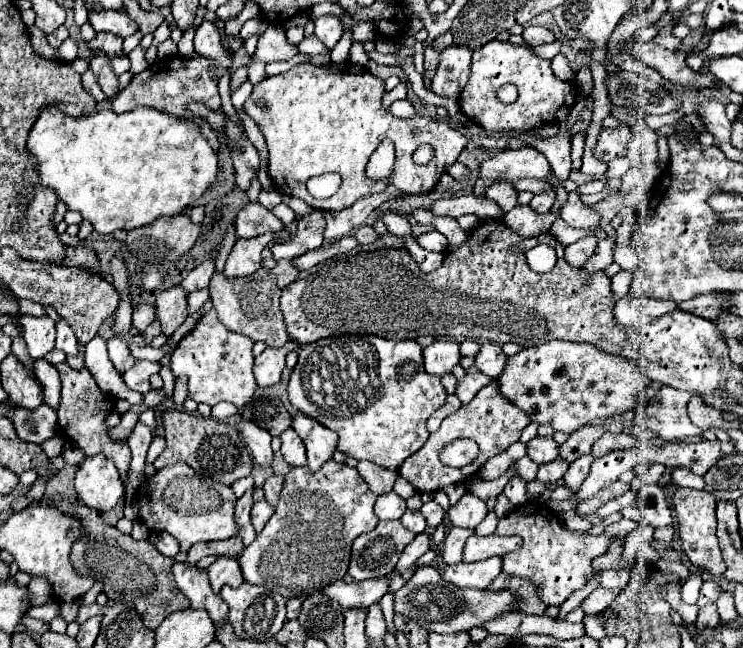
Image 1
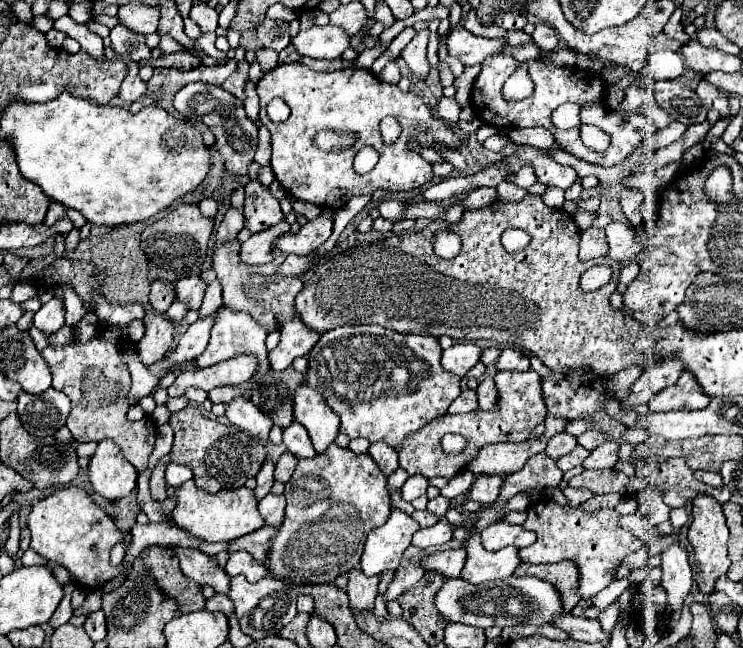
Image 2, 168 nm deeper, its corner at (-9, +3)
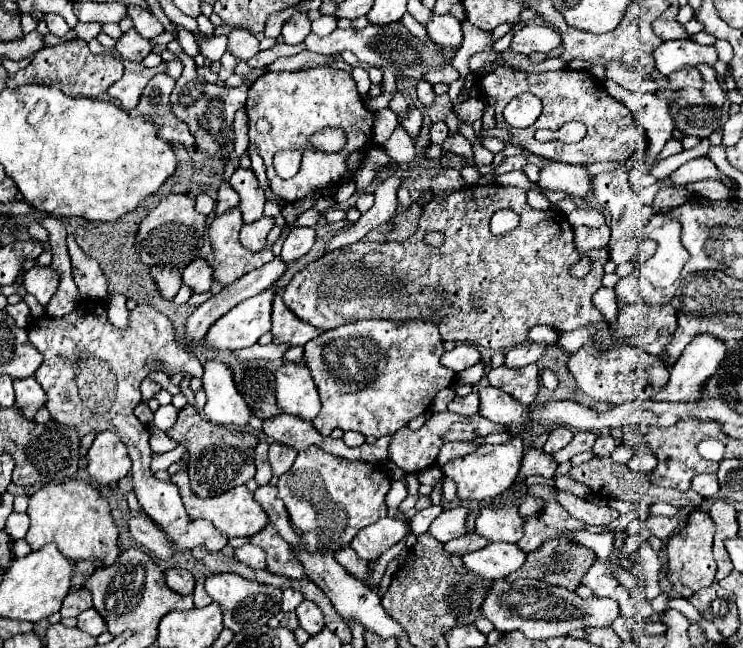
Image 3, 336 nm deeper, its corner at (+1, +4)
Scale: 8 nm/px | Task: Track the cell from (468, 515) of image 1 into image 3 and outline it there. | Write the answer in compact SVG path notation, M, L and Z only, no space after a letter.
M514 434L512 440L506 444L498 444L498 446L482 444L482 446L478 446L476 452L450 460L448 464L442 466L442 472L456 482L458 498L462 498L462 500L492 500L492 498L500 496L502 492L506 492L514 484L518 468L520 468L522 452L524 452L522 438L520 438L520 434Z

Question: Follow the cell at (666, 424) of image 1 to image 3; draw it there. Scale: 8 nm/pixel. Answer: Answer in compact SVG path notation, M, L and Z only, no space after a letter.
M698 334L696 340L692 340L684 354L680 356L680 360L676 362L676 366L672 366L670 370L670 382L656 392L652 398L654 400L670 400L670 402L694 402L700 398L702 394L702 384L716 372L716 366L724 360L726 356L726 342L712 338L710 334Z

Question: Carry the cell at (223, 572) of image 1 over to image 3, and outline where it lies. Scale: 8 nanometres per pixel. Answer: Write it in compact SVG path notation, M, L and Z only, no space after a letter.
M244 544L242 548L236 550L236 560L250 564L252 568L266 568L266 556L260 546L254 544Z

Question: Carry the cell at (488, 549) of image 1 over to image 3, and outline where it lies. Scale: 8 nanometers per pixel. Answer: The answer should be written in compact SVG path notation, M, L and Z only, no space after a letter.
M506 504L506 506L482 506L476 518L476 532L490 542L518 542L522 538L524 530L524 518L518 514L518 504Z

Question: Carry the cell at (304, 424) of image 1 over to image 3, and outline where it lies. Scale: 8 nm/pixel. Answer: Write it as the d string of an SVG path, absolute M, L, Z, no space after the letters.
M284 362L276 372L278 406L304 420L314 420L320 412L320 398L306 364Z

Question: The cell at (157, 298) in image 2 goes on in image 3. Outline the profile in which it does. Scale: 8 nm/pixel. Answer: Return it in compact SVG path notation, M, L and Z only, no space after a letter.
M152 266L152 278L166 300L172 300L182 286L182 272L176 266Z

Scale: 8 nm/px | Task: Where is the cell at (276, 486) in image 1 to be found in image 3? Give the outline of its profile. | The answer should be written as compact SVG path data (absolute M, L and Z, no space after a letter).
M278 442L270 444L270 452L268 452L268 460L270 460L270 466L272 466L272 472L276 476L282 476L292 464L294 464L294 458L296 458L296 450L288 448L288 446L280 446Z

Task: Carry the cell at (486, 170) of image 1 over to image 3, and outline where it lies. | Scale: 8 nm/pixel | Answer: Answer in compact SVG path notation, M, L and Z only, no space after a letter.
M550 162L550 166L540 170L538 186L566 192L570 198L586 198L586 194L592 190L590 182L592 180L586 168L562 162Z

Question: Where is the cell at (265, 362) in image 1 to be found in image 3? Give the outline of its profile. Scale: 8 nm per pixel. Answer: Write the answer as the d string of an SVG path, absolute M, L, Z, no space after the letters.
M284 289L276 290L274 298L274 312L272 312L272 334L274 334L274 344L290 342L292 346L304 346L308 340L314 340L316 336L322 334L322 330L314 328L312 324L302 322L296 318L283 301Z

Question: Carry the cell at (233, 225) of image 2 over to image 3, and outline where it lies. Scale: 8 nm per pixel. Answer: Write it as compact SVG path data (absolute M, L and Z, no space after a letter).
M222 182L218 188L218 198L216 198L216 214L230 210L238 204L238 194L232 190L232 186L228 182Z

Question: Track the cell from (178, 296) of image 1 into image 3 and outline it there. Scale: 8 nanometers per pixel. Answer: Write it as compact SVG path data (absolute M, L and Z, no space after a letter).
M196 258L186 266L182 278L184 284L190 286L194 292L206 292L212 284L212 266L204 258Z

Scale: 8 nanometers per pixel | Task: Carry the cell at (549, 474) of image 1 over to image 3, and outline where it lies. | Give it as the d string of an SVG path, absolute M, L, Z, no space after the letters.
M586 430L586 432L576 432L576 436L572 438L572 442L554 454L554 460L556 460L558 464L562 464L562 462L570 460L572 456L576 456L576 454L580 454L580 452L592 450L596 438L598 438L598 436L596 436L594 432L588 432L588 430Z

